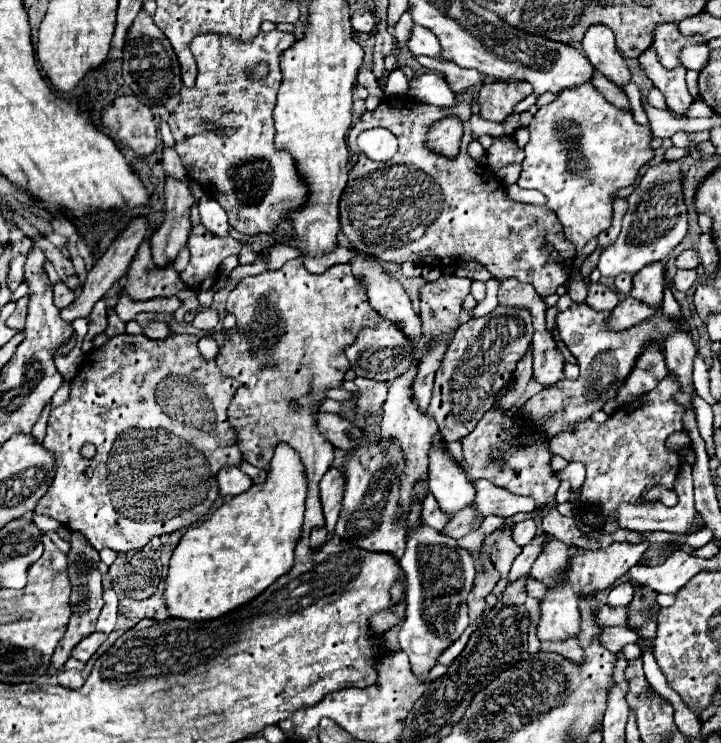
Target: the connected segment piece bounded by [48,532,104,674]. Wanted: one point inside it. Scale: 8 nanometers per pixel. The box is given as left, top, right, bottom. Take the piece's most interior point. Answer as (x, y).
(83, 560)

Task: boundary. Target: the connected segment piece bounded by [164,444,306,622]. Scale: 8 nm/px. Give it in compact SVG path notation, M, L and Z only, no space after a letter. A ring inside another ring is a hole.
M278 444L272 470L264 484L224 502L200 526L186 530L174 554L164 584L170 618L206 622L240 608L262 594L294 564L294 546L302 534L306 474L296 452Z

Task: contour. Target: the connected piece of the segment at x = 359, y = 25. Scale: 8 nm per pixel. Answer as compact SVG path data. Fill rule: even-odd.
M362 8L354 10L354 14L352 14L352 28L354 28L354 32L372 32L374 30L374 16L372 16L372 12L364 12L362 14Z

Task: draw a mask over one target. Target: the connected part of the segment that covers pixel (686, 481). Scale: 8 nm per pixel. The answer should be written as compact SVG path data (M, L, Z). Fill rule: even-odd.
M684 464L674 484L674 491L678 495L678 504L674 508L668 508L664 504L622 504L618 512L614 512L618 526L624 530L636 530L636 532L688 532L690 526L694 524L694 484L692 476L692 466Z

